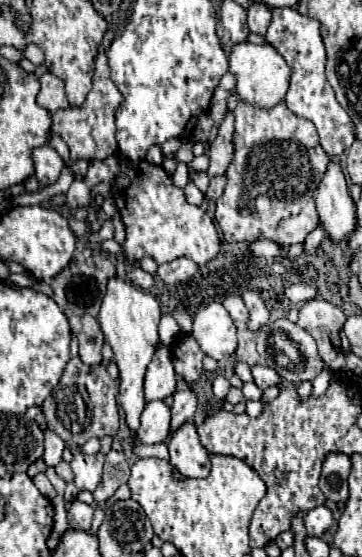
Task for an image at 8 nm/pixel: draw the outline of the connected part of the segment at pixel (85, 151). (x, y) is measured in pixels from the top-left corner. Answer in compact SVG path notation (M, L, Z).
M99 53L97 61L95 61L93 89L89 91L83 107L53 113L53 129L51 131L67 143L73 161L77 161L77 159L105 159L115 151L115 147L117 147L115 109L121 105L121 101L123 101L123 95L119 93L119 89L115 87L115 83L109 77L107 57L105 57L105 53Z

